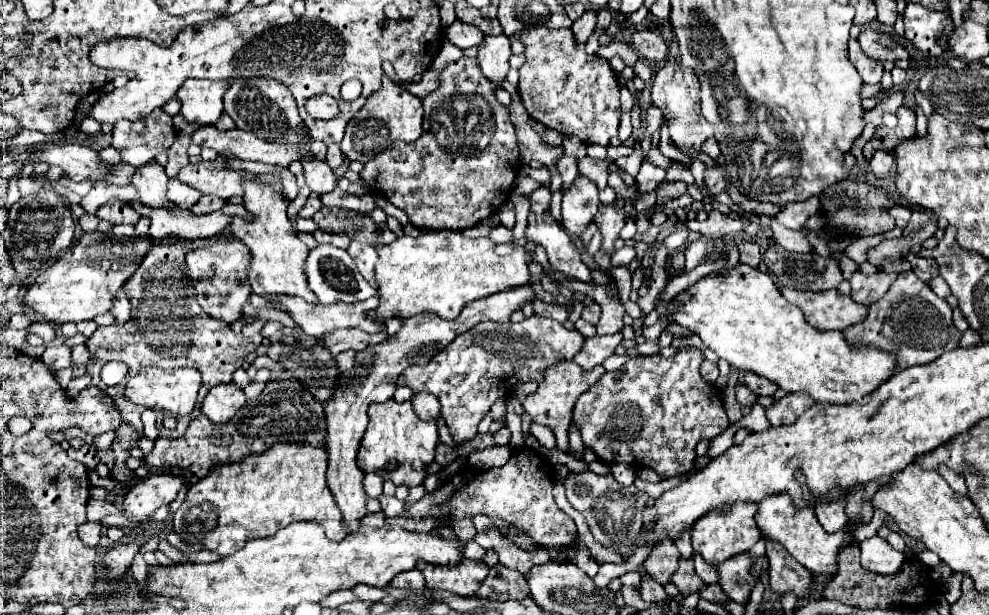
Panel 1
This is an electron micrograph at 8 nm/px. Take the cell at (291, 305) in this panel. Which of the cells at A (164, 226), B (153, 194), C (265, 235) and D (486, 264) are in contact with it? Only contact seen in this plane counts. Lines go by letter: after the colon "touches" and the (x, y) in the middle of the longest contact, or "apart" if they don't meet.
A: apart
B: apart
C: touches (294, 296)
D: touches (374, 309)

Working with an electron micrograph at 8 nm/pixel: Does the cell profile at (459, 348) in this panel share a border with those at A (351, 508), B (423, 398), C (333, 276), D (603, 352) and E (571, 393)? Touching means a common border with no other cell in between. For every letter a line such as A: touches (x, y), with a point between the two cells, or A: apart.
A: touches (447, 345)
B: touches (435, 397)
C: apart
D: touches (579, 350)
E: touches (552, 365)

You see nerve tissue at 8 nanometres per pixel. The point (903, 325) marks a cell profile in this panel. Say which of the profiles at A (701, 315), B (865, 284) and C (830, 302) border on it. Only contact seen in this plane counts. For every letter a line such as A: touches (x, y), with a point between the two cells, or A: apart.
A: touches (870, 346)
B: touches (884, 293)
C: touches (857, 322)

